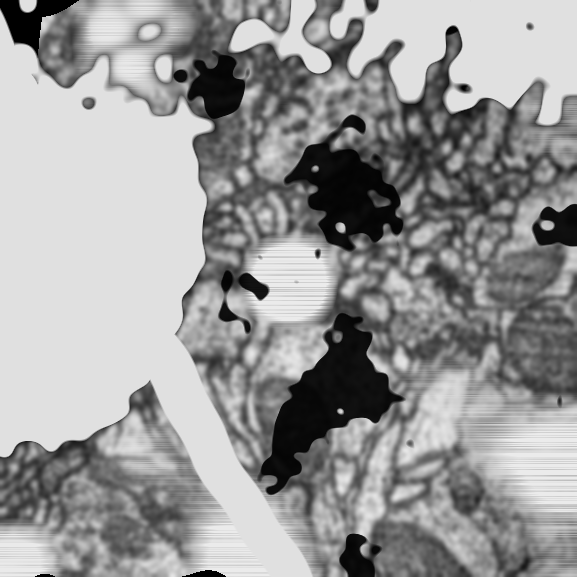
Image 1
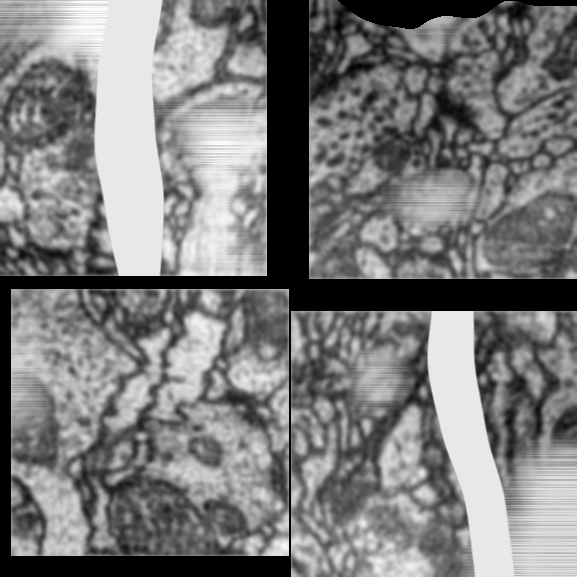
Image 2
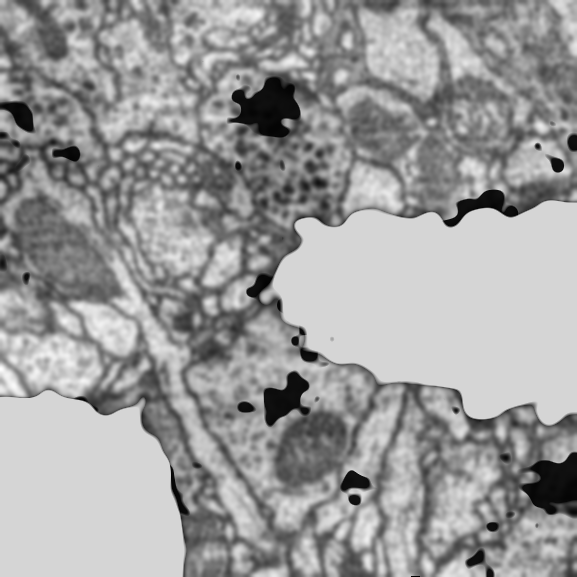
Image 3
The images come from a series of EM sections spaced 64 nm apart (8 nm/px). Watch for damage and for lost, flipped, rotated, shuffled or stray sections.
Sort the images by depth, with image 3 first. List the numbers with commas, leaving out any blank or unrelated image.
3, 2, 1

